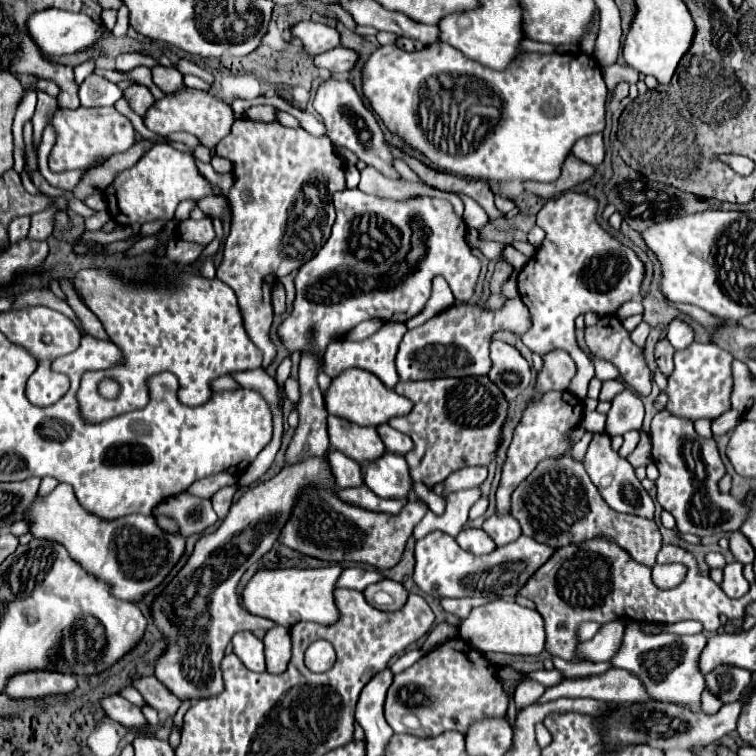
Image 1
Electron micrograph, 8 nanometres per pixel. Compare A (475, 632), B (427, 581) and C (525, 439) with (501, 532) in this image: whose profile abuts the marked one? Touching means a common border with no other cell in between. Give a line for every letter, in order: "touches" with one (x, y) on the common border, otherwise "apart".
A: apart
B: touches (509, 542)
C: touches (502, 512)

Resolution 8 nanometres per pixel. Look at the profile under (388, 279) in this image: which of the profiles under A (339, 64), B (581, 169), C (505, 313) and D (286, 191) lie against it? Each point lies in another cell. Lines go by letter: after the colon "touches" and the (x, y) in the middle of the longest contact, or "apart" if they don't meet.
A: apart
B: apart
C: touches (462, 302)
D: touches (330, 228)

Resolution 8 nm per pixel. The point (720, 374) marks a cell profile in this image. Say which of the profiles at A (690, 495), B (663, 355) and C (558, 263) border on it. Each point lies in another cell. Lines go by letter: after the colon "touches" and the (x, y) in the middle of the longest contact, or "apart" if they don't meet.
A: touches (678, 415)
B: touches (673, 364)
C: apart

